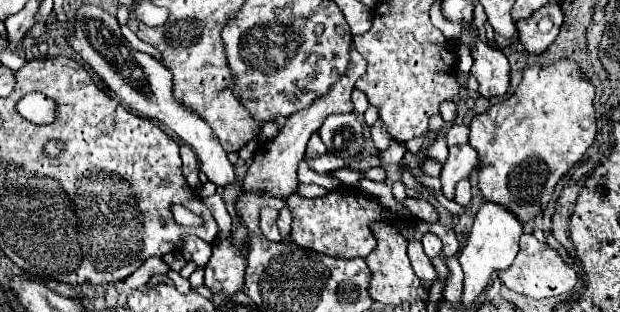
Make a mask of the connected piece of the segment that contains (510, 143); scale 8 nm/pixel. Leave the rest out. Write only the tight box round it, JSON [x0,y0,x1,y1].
[468,58,596,232]

